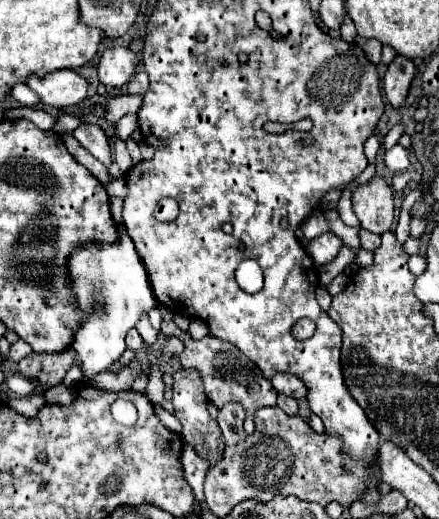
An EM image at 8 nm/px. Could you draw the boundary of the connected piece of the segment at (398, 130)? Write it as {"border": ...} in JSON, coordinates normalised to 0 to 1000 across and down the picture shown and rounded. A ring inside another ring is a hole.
{"border":[[[911,235],[911,239],[902,239],[879,262],[875,262],[875,270],[870,270],[870,281],[884,289],[884,285],[893,285],[902,274],[907,274],[907,266],[920,258],[920,239]]]}

